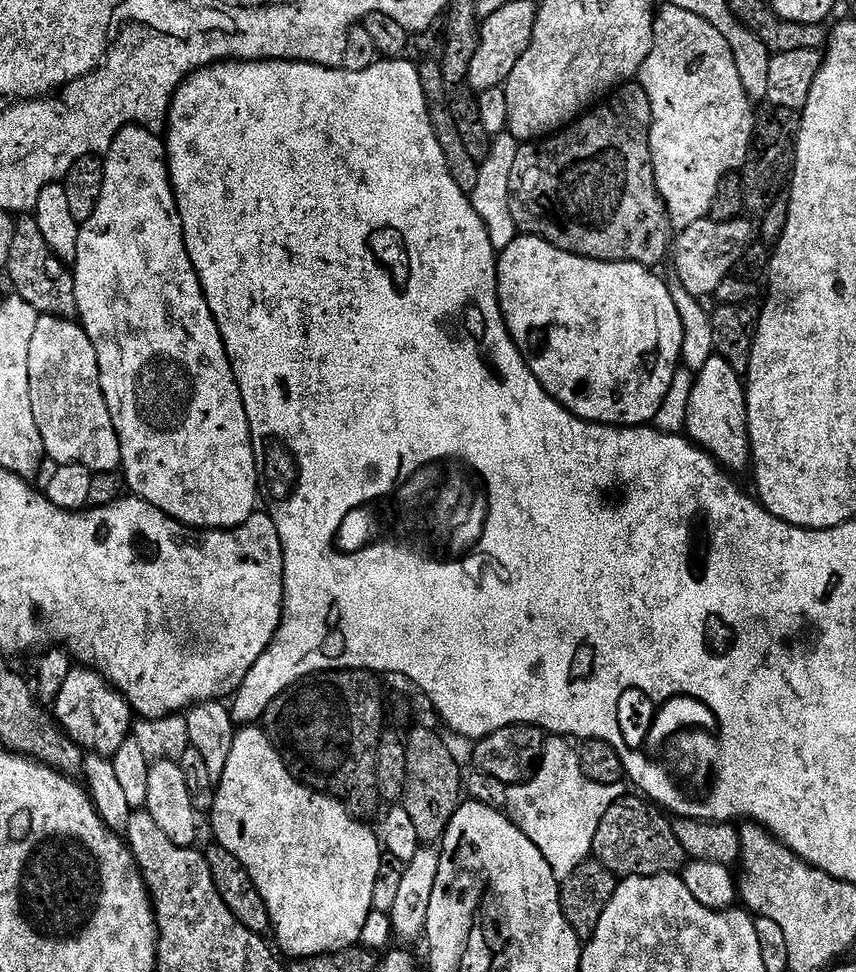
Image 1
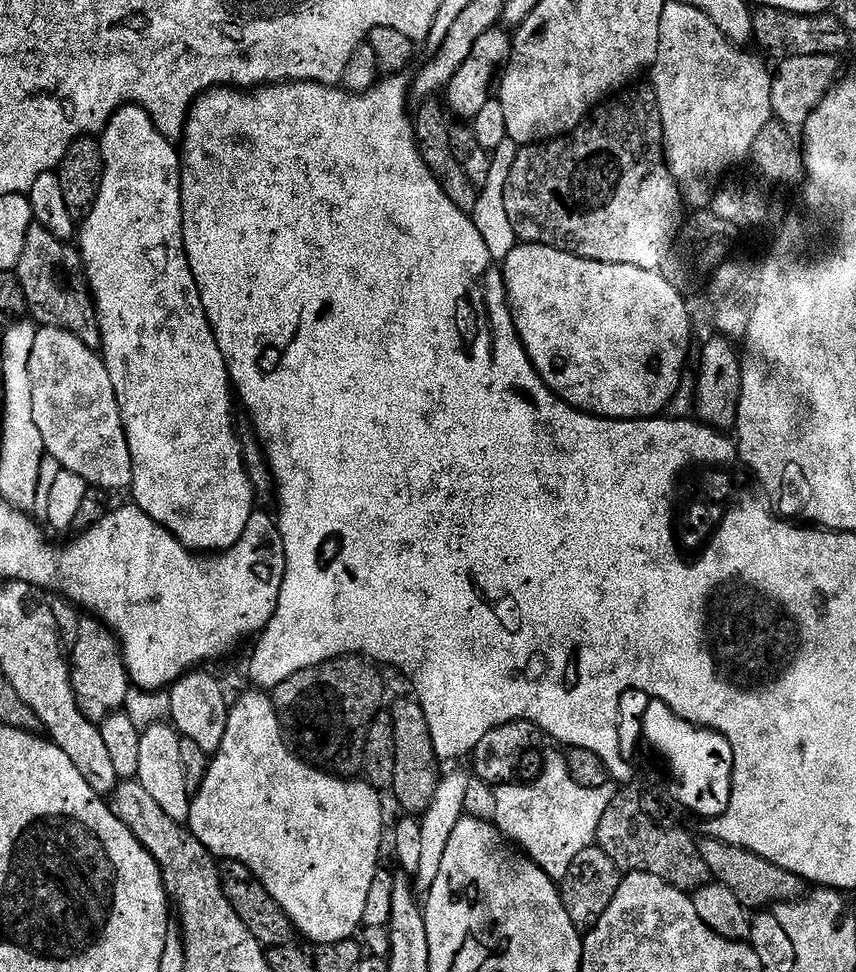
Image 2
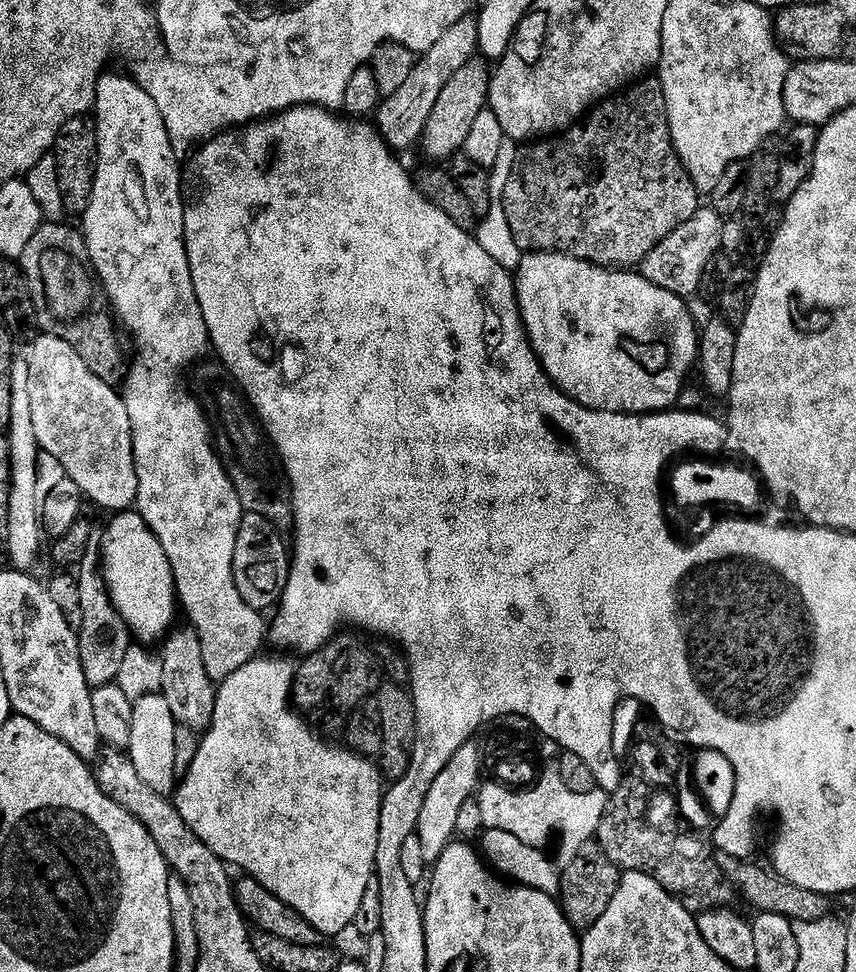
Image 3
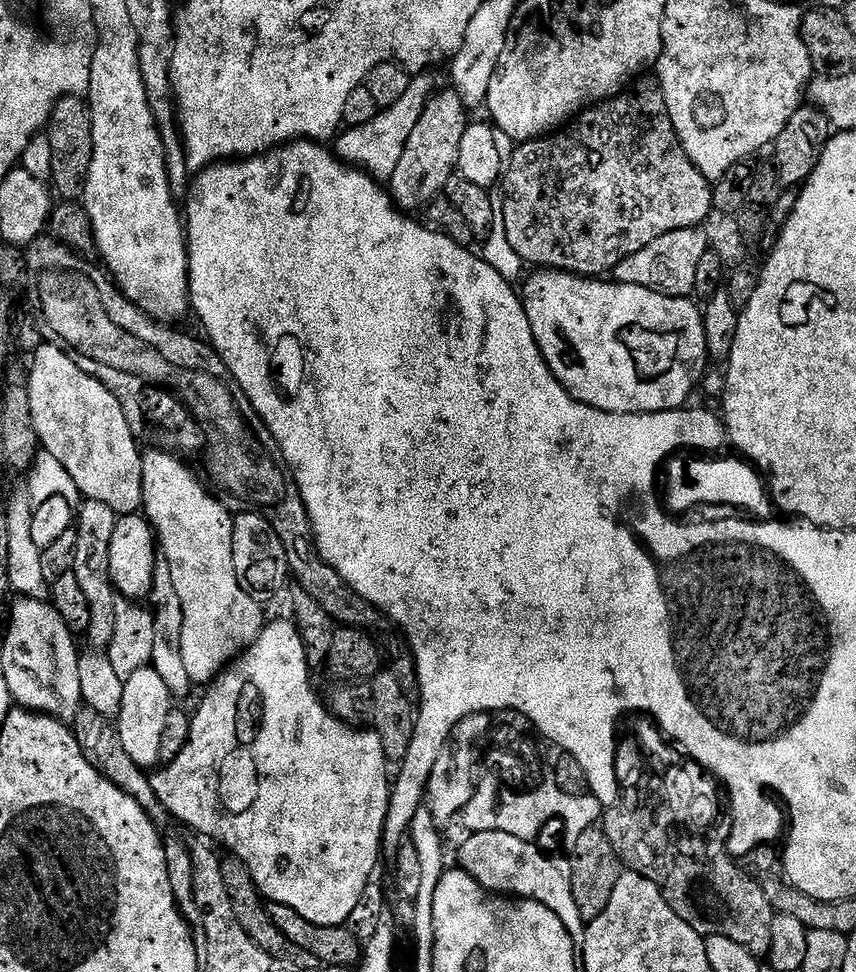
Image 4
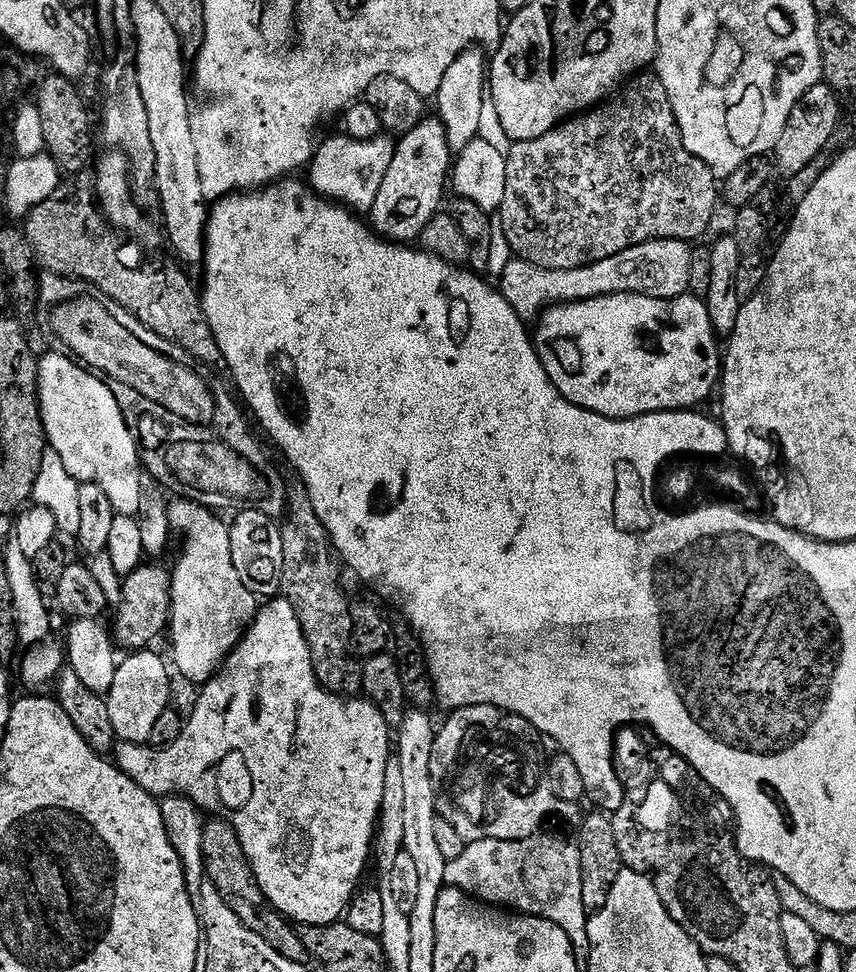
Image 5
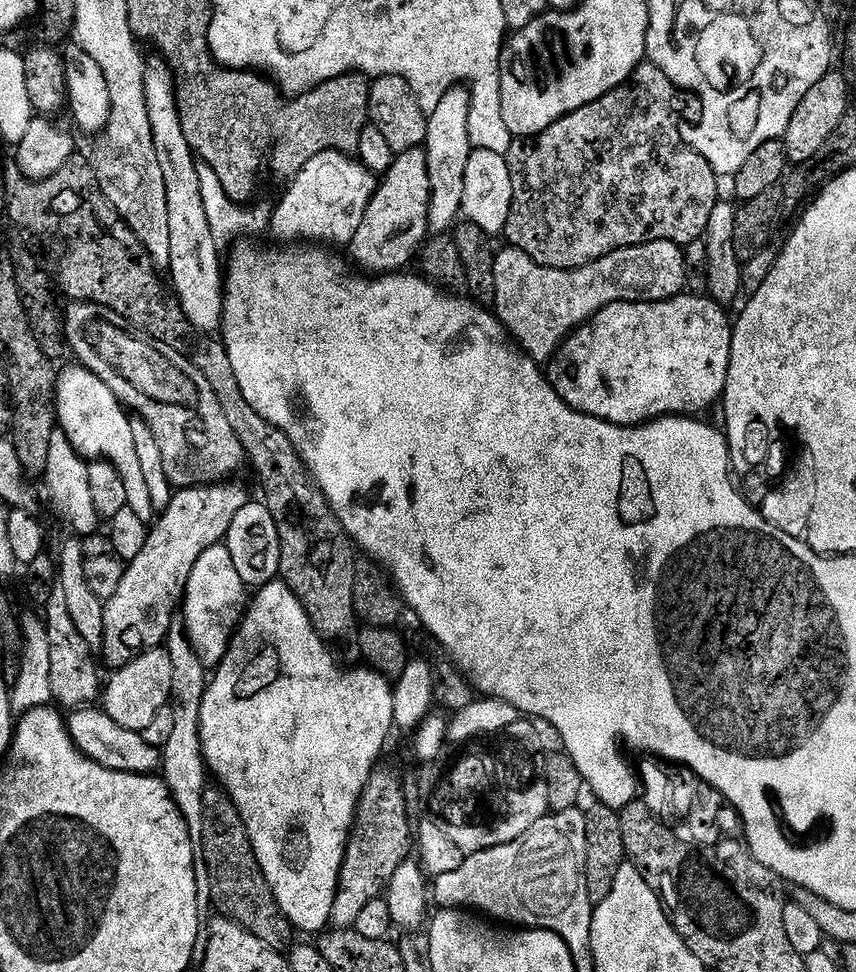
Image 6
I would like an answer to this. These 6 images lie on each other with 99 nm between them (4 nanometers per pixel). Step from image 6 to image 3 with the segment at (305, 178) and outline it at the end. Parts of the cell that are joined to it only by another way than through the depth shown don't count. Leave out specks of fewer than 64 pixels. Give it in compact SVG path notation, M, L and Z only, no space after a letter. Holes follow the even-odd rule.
M469 14L451 24L446 34L442 34L442 38L438 38L438 42L434 42L434 46L430 46L430 50L417 59L410 78L398 88L398 92L387 97L376 109L375 127L393 152L404 154L407 148L412 148L415 144L417 147L421 143L426 122L430 122L430 114L434 111L434 105L438 103L446 82L450 82L450 78L454 78L454 74L458 74L458 70L462 70L462 66L469 64L477 55L476 19L475 15Z

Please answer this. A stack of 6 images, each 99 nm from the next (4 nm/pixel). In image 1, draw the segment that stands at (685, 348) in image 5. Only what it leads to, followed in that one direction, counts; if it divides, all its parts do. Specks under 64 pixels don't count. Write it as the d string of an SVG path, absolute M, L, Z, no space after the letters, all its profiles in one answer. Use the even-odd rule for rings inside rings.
M520 234L499 253L496 262L496 285L502 318L510 330L513 342L518 346L522 358L530 366L534 378L542 382L542 386L567 412L573 412L578 418L589 420L592 424L610 424L621 428L648 426L658 414L658 406L666 399L670 391L670 382L674 382L674 374L681 367L680 351L682 350L682 318L678 318L678 306L674 306L672 289L656 277L657 273L641 264L625 264L607 260L591 260L585 256L575 256L566 250L558 250L550 242L537 236Z

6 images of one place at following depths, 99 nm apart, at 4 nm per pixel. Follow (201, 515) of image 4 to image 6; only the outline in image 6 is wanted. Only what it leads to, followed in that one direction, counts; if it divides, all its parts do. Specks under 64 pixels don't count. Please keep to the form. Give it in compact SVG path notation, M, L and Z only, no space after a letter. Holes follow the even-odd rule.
M227 543L210 546L210 550L206 550L206 554L202 554L198 562L194 562L182 601L182 627L188 634L194 654L205 669L215 670L220 667L222 658L228 653L228 643L236 635L236 629L244 619L249 600L246 585L242 578L238 578L238 570L234 567L234 558L230 558Z

